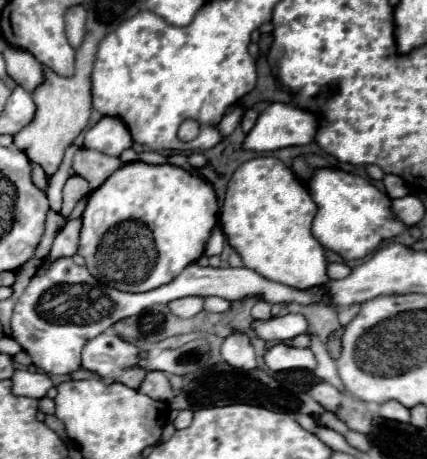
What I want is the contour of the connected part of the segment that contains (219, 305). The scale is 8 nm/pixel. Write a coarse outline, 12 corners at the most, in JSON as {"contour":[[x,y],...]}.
{"contour":[[206,297],[208,313],[224,313],[230,303],[222,297]]}

